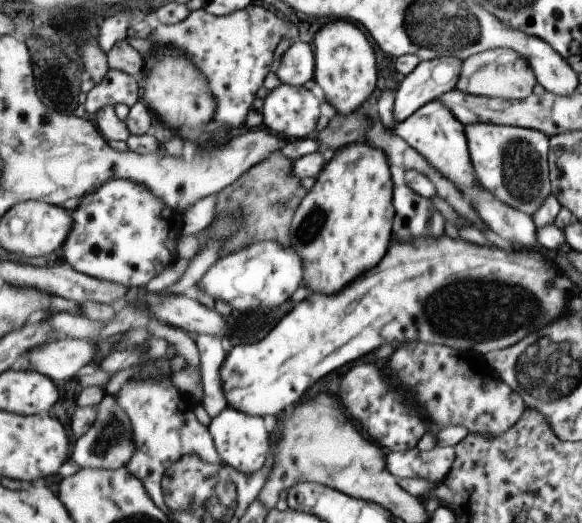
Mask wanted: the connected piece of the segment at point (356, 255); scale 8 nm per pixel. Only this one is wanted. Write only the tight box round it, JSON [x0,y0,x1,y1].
[291,142,394,294]

